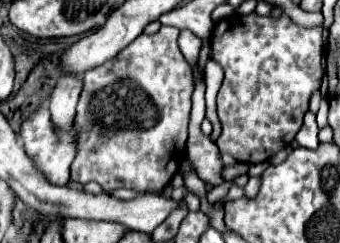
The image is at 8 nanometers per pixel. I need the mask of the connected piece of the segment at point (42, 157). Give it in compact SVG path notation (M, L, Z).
M46 105L34 109L30 113L30 117L24 121L20 137L24 141L24 149L30 155L30 159L34 161L34 165L40 169L40 173L46 177L46 181L50 181L52 185L66 185L68 177L70 177L70 163L76 155L76 133L64 133L64 131L56 131L50 123L50 111Z

